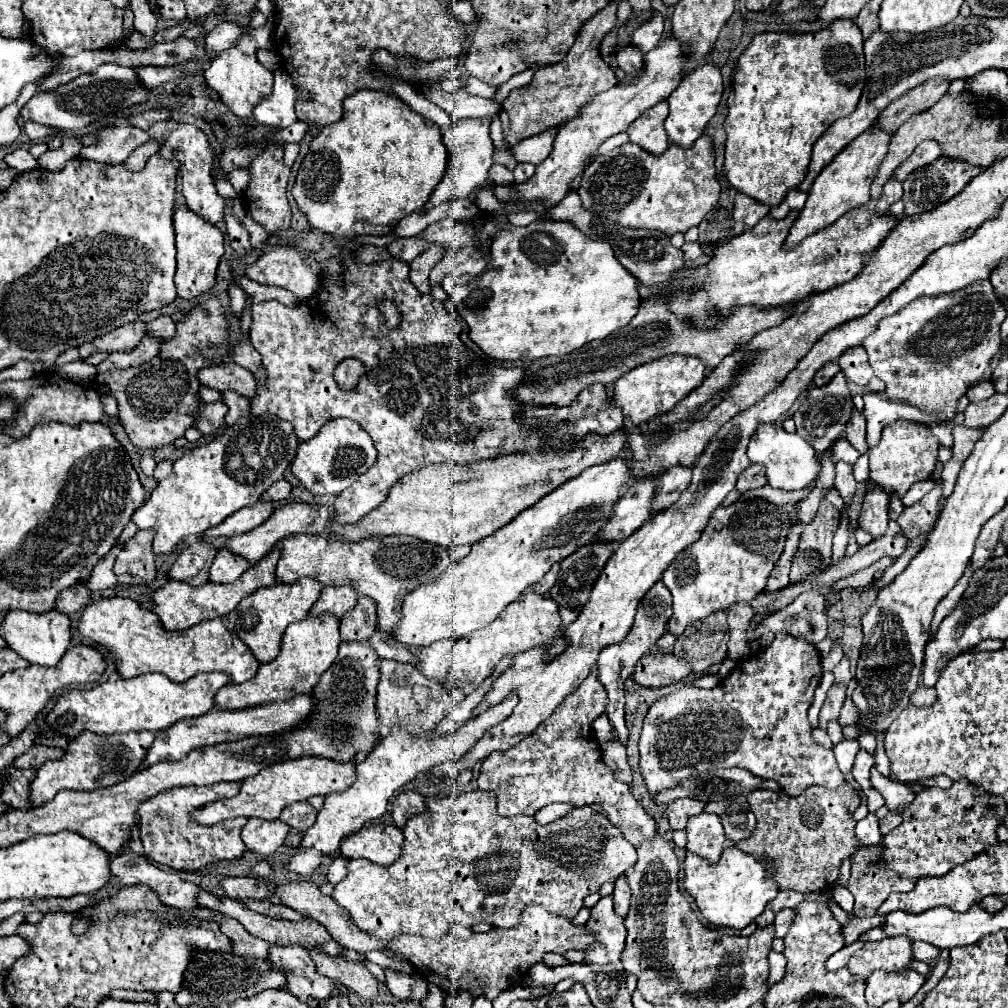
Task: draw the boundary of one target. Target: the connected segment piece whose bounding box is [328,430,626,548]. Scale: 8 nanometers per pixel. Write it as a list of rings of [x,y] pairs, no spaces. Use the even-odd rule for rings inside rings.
[[[620,430],[610,436],[586,434],[568,456],[560,456],[556,452],[546,454],[544,450],[524,450],[470,466],[460,466],[454,462],[432,464],[412,472],[410,476],[404,476],[398,484],[394,484],[388,498],[376,510],[364,516],[354,528],[352,524],[340,526],[334,520],[330,520],[328,526],[348,542],[384,534],[404,534],[446,548],[472,544],[508,524],[522,510],[538,502],[562,482],[578,476],[588,466],[620,456],[624,446],[626,436]]]

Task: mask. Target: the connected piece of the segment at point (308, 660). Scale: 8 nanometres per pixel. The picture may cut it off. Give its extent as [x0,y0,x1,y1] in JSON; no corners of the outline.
[214,614,340,710]

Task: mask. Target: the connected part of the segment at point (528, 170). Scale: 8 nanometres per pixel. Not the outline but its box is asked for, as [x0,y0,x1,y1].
[514,164,534,182]

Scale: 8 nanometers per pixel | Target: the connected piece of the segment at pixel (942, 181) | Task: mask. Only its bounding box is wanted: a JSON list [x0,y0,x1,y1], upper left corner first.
[902,156,984,214]

